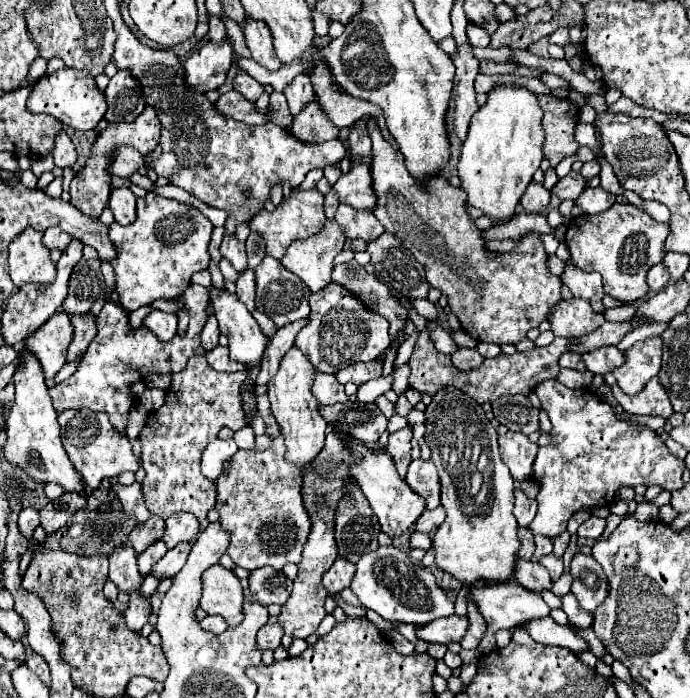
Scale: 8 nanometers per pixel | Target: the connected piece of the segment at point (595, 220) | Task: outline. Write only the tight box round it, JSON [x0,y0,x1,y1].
[566,203,670,303]

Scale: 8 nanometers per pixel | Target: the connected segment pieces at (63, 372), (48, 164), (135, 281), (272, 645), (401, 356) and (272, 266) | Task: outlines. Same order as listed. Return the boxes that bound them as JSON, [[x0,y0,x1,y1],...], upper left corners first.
[[54,355,83,383],[32,153,54,177],[110,191,212,311],[258,625,284,649],[393,329,418,369],[256,255,310,327]]

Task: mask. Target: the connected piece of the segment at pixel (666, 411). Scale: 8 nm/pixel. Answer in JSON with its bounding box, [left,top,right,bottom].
[610,377,672,415]

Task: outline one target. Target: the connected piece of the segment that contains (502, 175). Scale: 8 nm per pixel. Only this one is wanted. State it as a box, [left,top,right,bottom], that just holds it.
[458,85,544,219]

